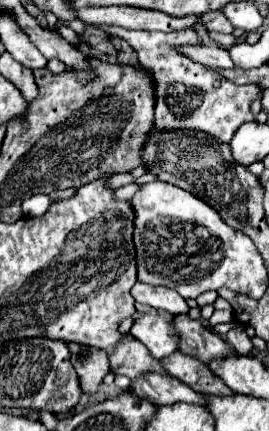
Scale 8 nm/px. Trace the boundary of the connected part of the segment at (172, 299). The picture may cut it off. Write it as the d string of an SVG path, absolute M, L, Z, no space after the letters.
M137 282L131 290L133 298L141 304L147 304L155 310L165 310L173 316L177 314L187 314L189 306L187 302L177 294L173 292L171 288L165 288L165 286L149 286L149 284L141 284Z

